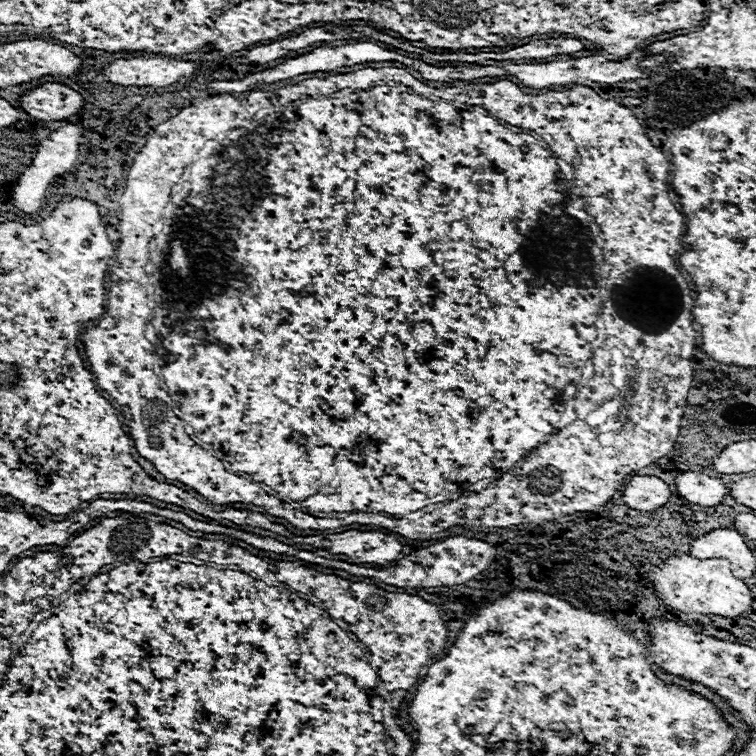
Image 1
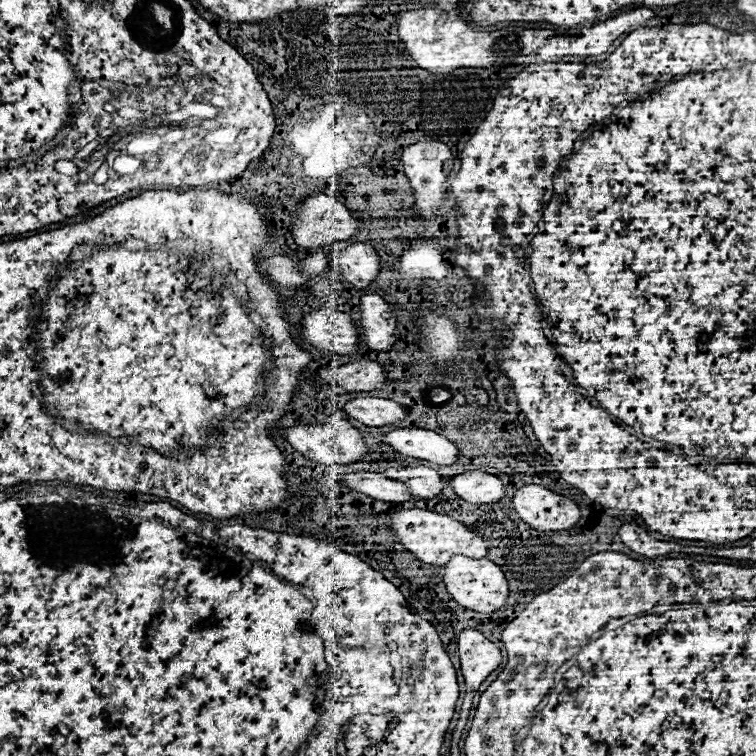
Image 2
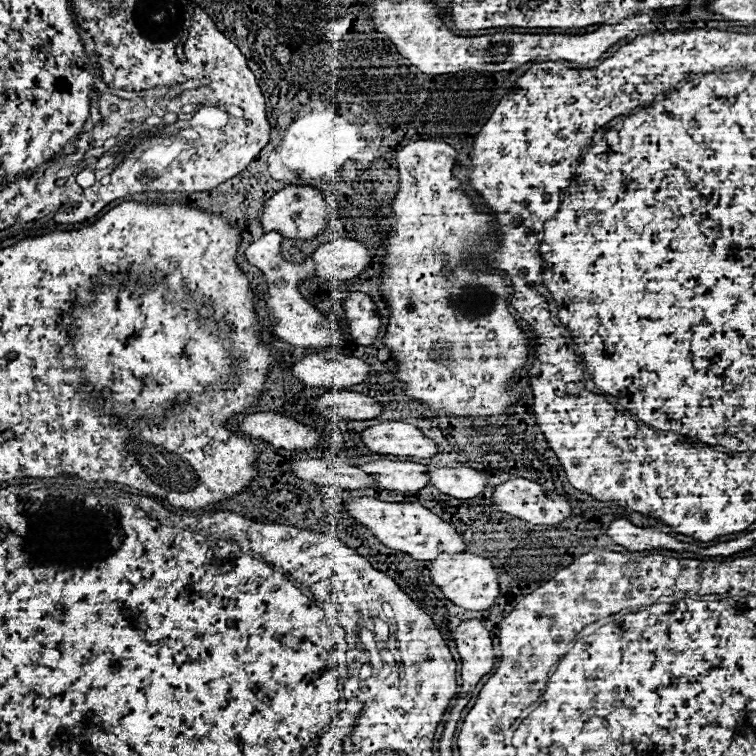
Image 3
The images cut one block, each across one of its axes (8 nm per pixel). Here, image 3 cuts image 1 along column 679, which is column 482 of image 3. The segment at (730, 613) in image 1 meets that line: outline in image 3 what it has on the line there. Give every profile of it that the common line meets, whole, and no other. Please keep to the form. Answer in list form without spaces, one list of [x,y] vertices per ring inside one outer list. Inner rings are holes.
[[[470,552],[440,554],[440,558],[432,560],[430,578],[450,602],[454,602],[456,606],[462,606],[466,610],[474,610],[474,612],[488,610],[498,596],[496,568],[490,564],[488,558],[482,558],[482,556],[476,556]]]

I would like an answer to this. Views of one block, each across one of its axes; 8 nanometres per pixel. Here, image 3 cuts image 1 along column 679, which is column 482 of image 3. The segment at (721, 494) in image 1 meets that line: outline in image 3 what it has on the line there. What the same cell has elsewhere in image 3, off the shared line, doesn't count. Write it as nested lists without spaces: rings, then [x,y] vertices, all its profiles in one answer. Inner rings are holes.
[[[428,468],[426,476],[442,494],[458,500],[476,498],[486,490],[486,478],[474,468]]]

